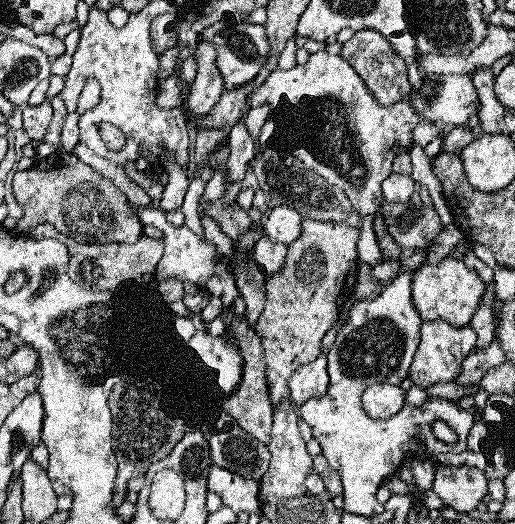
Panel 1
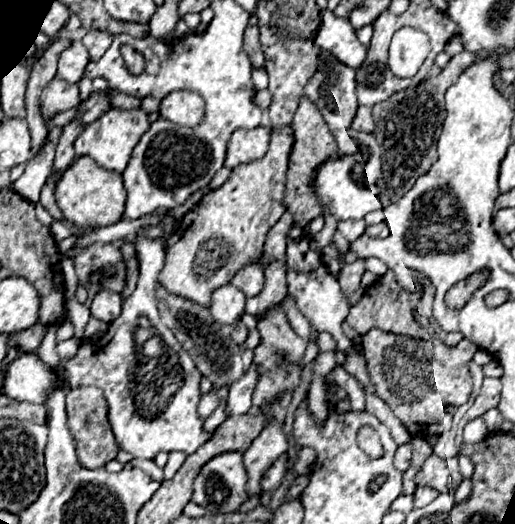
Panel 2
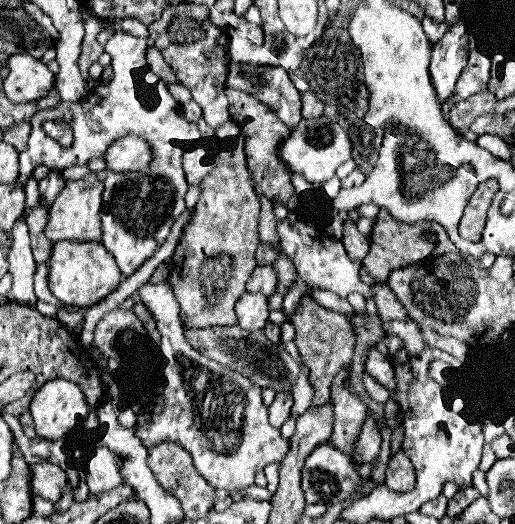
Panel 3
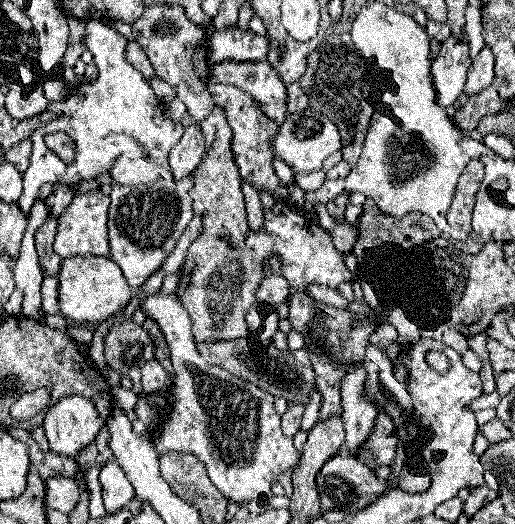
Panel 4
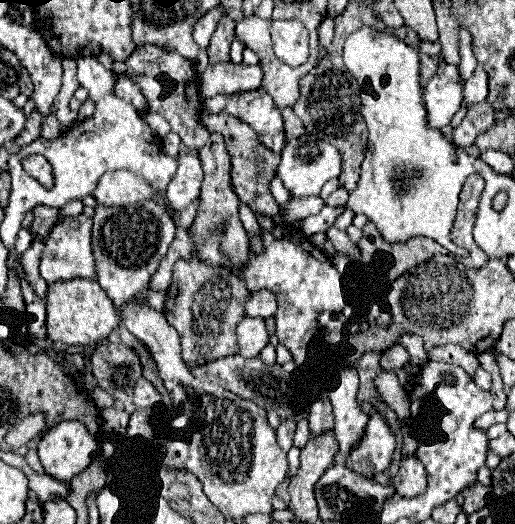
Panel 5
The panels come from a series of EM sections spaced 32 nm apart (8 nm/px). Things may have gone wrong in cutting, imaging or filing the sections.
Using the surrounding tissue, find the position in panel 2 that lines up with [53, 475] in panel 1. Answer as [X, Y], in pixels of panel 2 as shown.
[510, 103]

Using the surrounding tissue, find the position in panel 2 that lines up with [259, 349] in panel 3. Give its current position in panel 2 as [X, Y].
[217, 342]

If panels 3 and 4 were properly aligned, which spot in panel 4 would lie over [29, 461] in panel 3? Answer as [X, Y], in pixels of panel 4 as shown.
[43, 477]

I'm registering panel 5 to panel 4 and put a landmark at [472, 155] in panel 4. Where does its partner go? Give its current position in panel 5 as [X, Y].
[470, 172]

